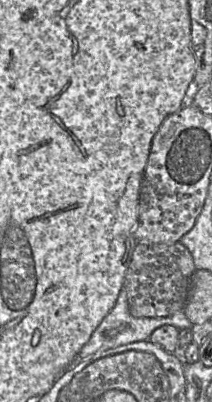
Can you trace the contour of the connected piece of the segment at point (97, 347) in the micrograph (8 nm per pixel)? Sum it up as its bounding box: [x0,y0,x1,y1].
[63,289,193,375]

